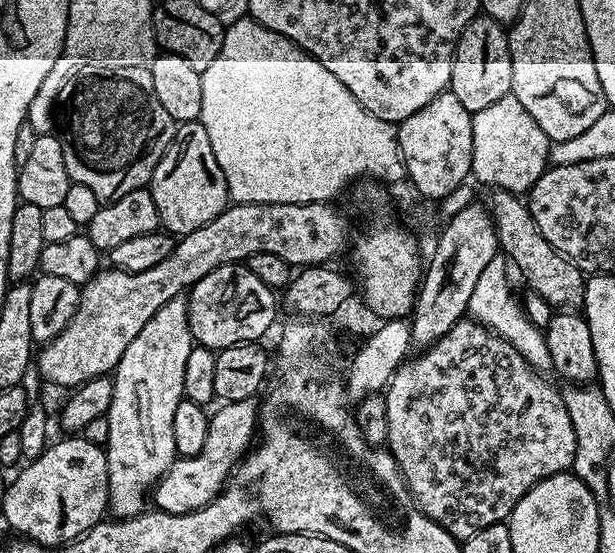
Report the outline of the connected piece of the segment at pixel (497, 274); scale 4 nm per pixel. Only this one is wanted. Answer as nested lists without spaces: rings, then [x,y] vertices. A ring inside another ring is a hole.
[[[501,255],[491,259],[491,263],[487,263],[487,267],[479,274],[479,280],[475,283],[468,316],[498,333],[507,343],[511,343],[511,347],[515,347],[519,351],[519,355],[523,355],[523,359],[527,359],[527,363],[532,369],[548,370],[551,366],[551,355],[547,351],[544,332],[537,329],[535,323],[531,323],[531,319],[527,319],[522,302],[518,298],[517,301],[513,298],[513,289],[509,286],[508,268],[510,269],[510,266],[507,264],[506,258]]]

